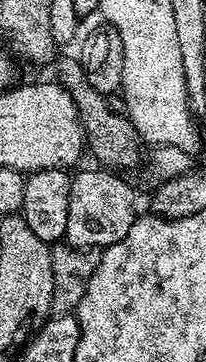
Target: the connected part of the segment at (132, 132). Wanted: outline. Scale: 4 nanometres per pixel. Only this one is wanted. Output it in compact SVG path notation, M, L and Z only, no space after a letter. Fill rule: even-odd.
M80 58L59 59L56 60L56 63L58 62L56 82L60 83L63 89L67 89L67 93L71 93L71 101L75 101L75 109L79 109L79 121L85 130L85 142L91 155L93 151L94 157L98 159L96 162L106 169L133 167L140 159L142 162L143 141L129 116L111 112L106 96L99 93L99 89L95 89L91 81L87 81Z

